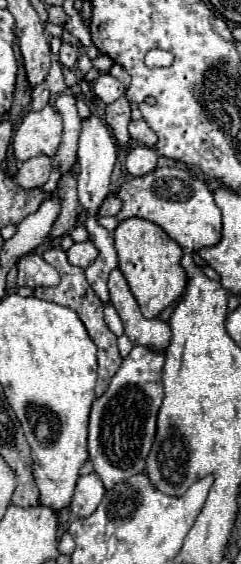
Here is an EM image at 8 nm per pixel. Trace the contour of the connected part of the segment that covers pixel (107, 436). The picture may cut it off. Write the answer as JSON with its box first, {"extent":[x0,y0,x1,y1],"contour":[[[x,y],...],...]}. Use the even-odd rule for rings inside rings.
{"extent":[87,345,165,489],"contour":[[[137,345],[123,359],[119,371],[111,379],[105,395],[93,401],[89,417],[87,449],[95,473],[101,477],[105,489],[125,481],[145,469],[145,457],[155,437],[155,419],[163,401],[163,371],[165,355]]]}

